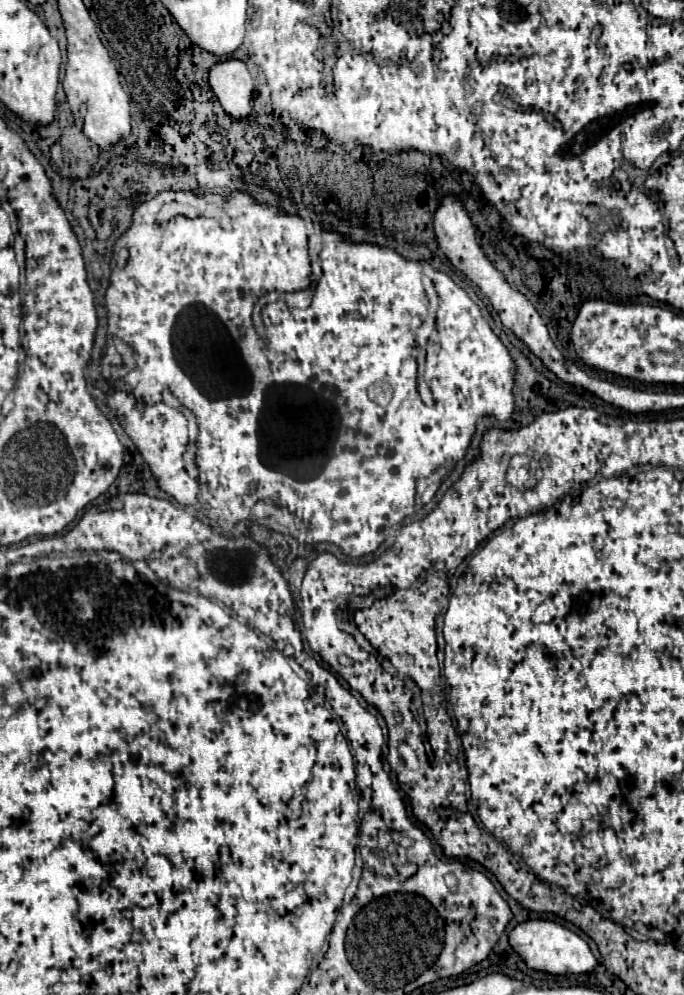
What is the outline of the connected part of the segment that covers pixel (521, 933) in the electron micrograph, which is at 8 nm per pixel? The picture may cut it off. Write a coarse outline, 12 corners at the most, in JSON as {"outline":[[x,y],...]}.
{"outline":[[528,919],[508,933],[536,971],[588,973],[596,959],[580,935]]}

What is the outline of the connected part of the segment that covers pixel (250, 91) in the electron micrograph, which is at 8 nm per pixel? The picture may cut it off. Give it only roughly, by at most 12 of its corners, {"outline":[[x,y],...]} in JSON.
{"outline":[[240,59],[210,69],[208,83],[226,113],[248,117],[254,81]]}

